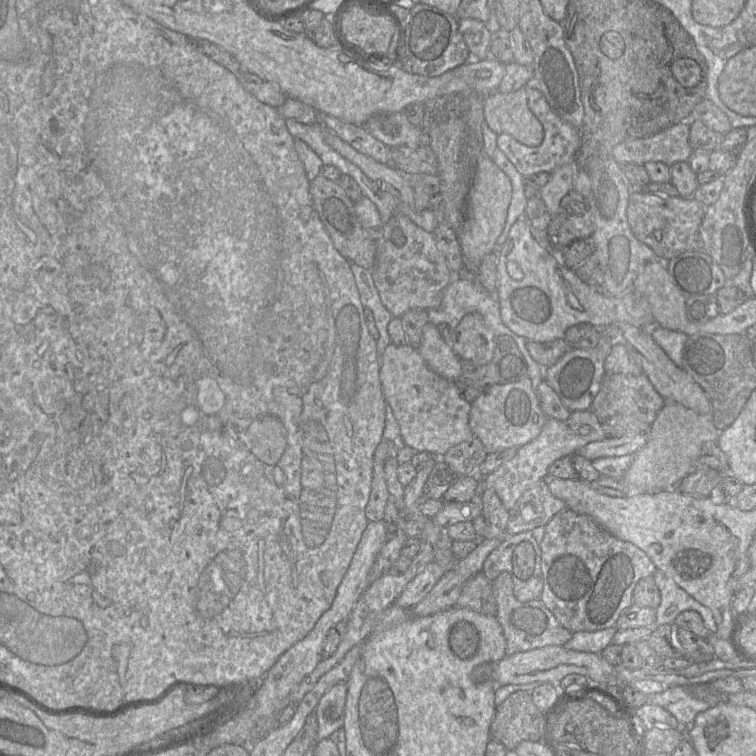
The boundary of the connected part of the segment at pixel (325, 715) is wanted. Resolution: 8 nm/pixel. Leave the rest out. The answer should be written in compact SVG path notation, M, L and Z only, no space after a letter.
M340 682L320 699L315 709L318 742L327 739L334 731L343 727L346 697L347 682Z

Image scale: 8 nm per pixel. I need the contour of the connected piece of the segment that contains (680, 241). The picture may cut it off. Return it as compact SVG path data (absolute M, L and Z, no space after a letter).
M633 189L626 210L629 227L634 236L657 254L658 258L668 261L687 250L698 246L698 233L705 214L706 206L693 197L663 196L651 192Z

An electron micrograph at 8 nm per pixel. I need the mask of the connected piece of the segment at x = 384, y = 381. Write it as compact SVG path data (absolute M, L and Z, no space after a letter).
M388 344L381 356L379 379L399 425L401 445L441 458L450 448L473 438L469 427L471 403L460 396L454 382L429 368L416 347Z

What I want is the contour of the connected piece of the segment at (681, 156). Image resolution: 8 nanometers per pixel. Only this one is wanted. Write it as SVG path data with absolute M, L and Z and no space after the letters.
M682 121L654 136L617 144L612 149L612 157L620 165L662 162L671 166L689 160L693 152L689 135L689 121Z

